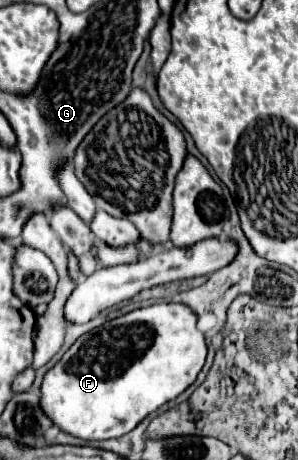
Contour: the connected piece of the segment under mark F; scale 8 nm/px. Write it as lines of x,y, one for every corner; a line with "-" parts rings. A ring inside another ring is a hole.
151,304
131,310
79,336
41,382
41,410
51,422
83,440
111,440
131,432
145,416
189,388
205,364
207,344
197,330
197,316
185,304

